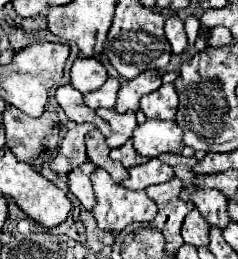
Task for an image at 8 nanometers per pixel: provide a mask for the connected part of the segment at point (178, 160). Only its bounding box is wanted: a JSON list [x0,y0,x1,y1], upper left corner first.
[160,154,198,188]

